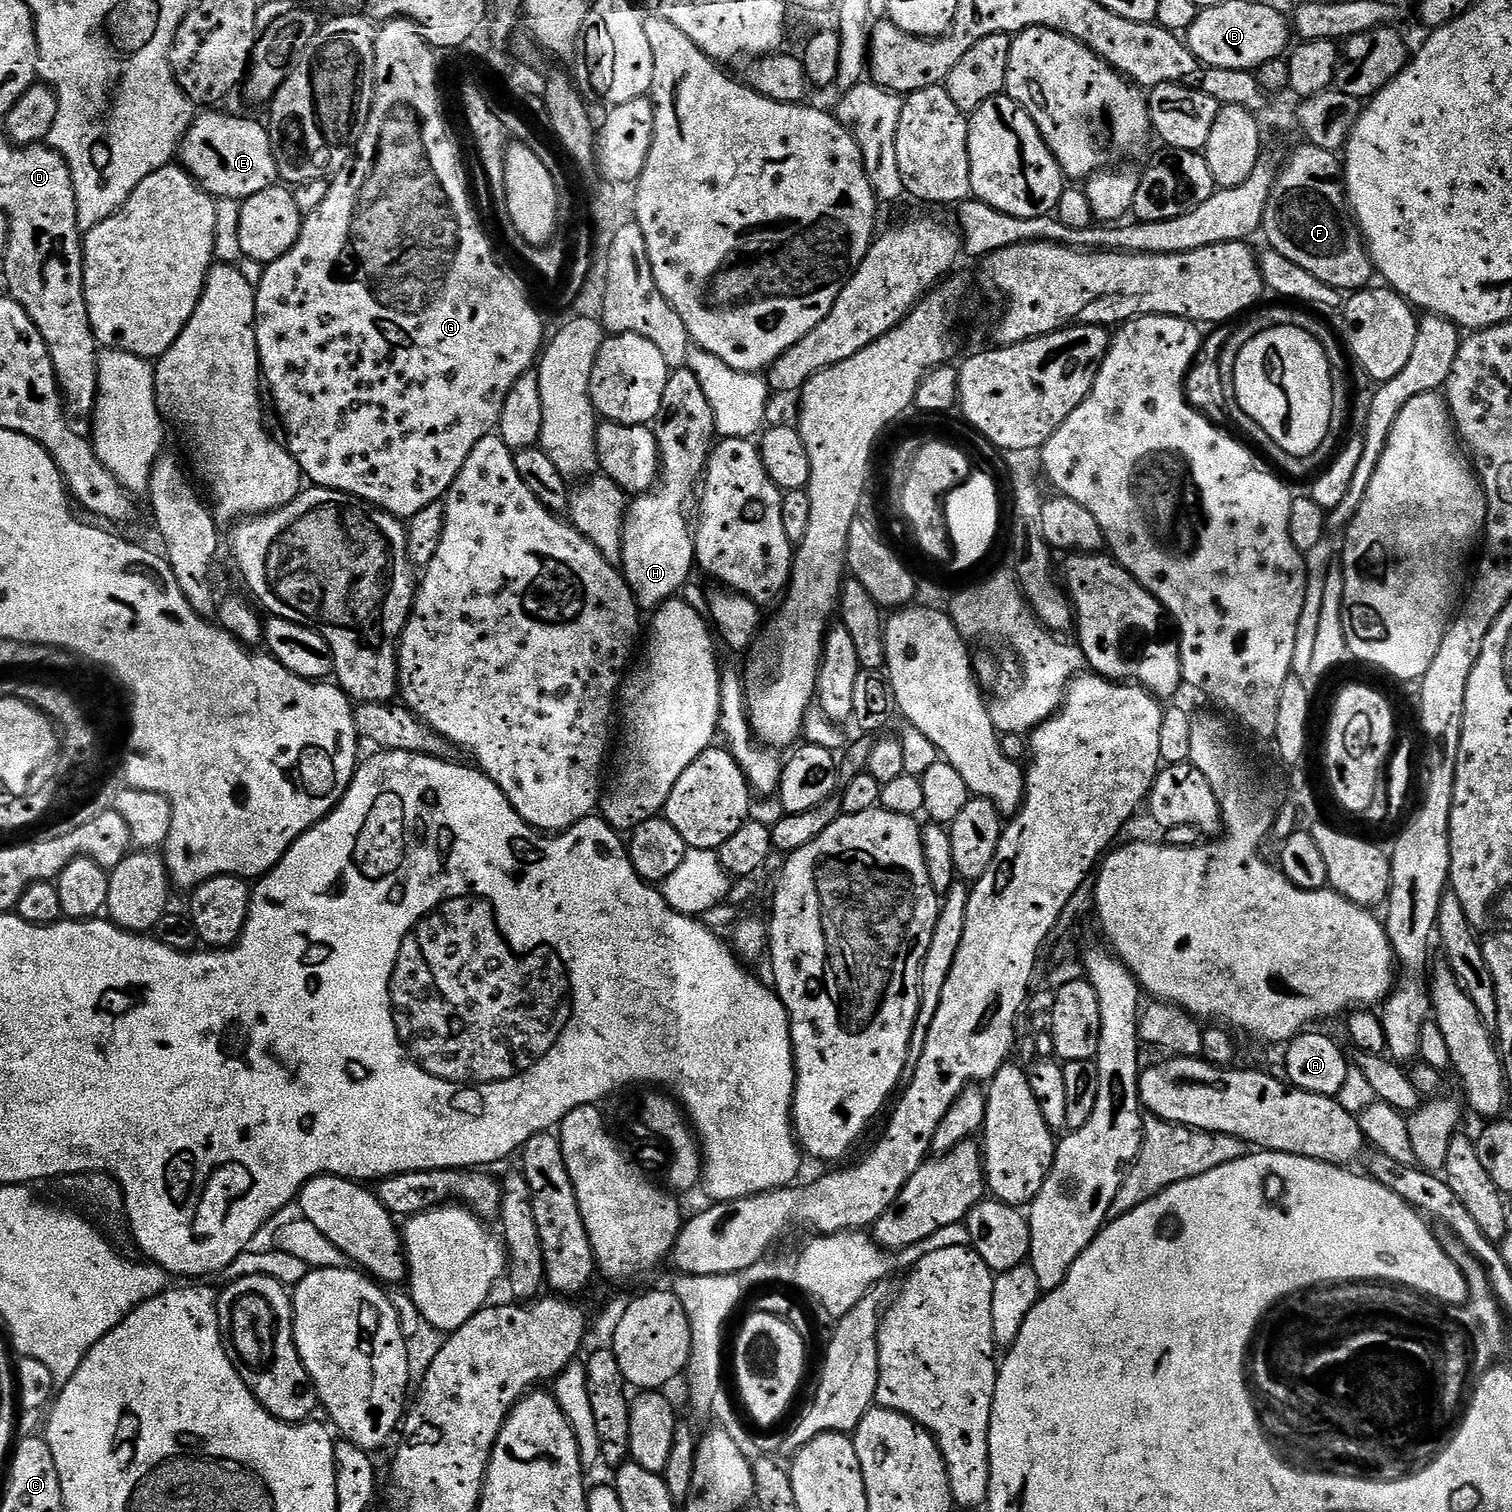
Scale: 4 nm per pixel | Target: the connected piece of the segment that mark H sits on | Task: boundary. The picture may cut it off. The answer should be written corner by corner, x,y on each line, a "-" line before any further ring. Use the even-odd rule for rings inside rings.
688,367
674,368
669,371
668,381
666,382
666,391
662,393
662,406
658,406
658,414
654,421
654,431
656,433
656,445
660,451
660,475
658,483
651,490
639,493
635,497
636,500
627,505
624,513
624,541
622,542
622,550
620,551
619,563
622,565
624,580
630,586
633,596
636,597
637,604
644,610
655,610
660,605
666,603
668,600
673,599
677,595
676,592
688,580
688,575
691,574
692,568
694,572
694,565
696,564
696,542
694,539
693,529
688,528
688,516
684,511
688,508
688,499
692,496
692,487
701,483
704,468
708,464
708,455
712,453
714,447
714,437
717,435
716,423
714,422
714,410
710,410
710,402
706,402
706,394
702,390
702,386
698,383
698,378
694,378
694,374

